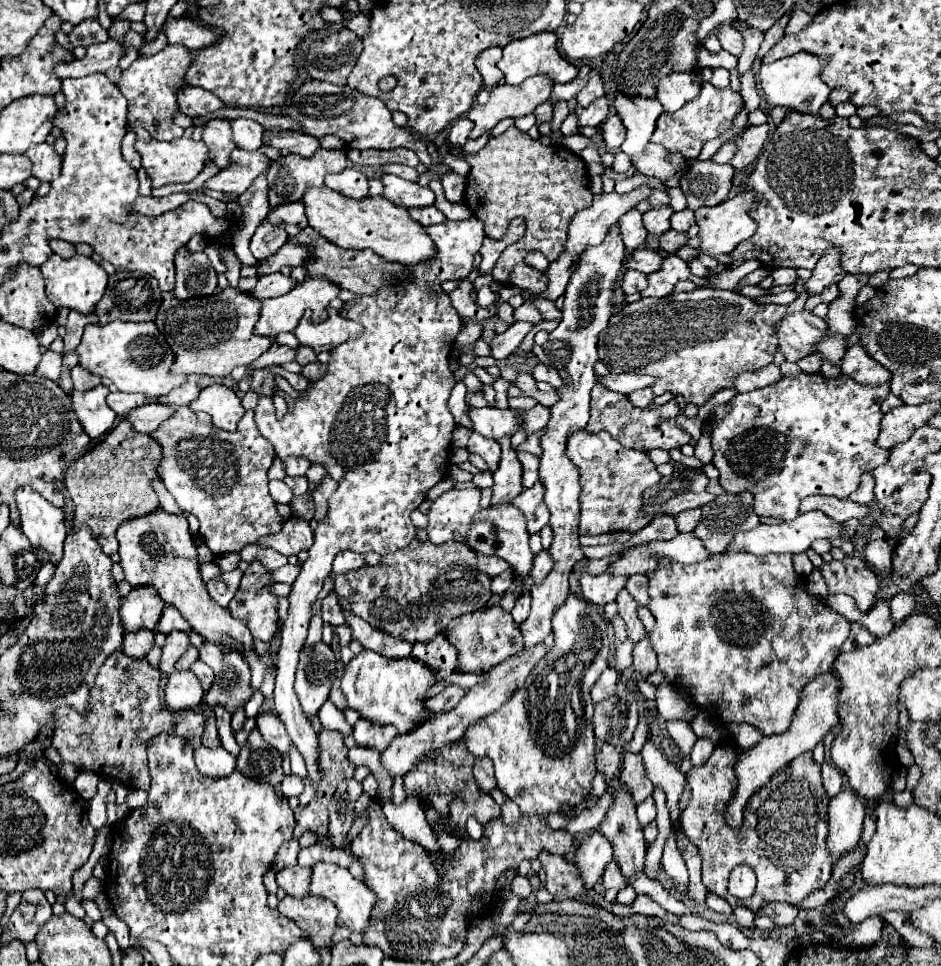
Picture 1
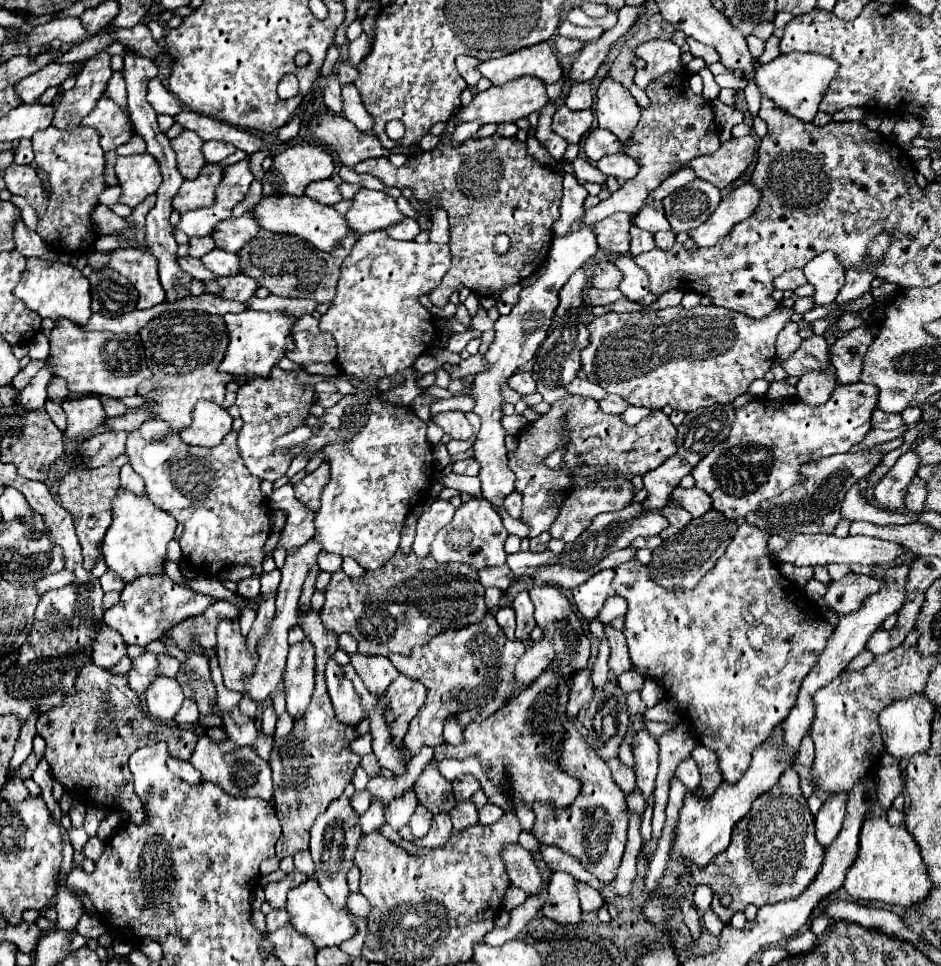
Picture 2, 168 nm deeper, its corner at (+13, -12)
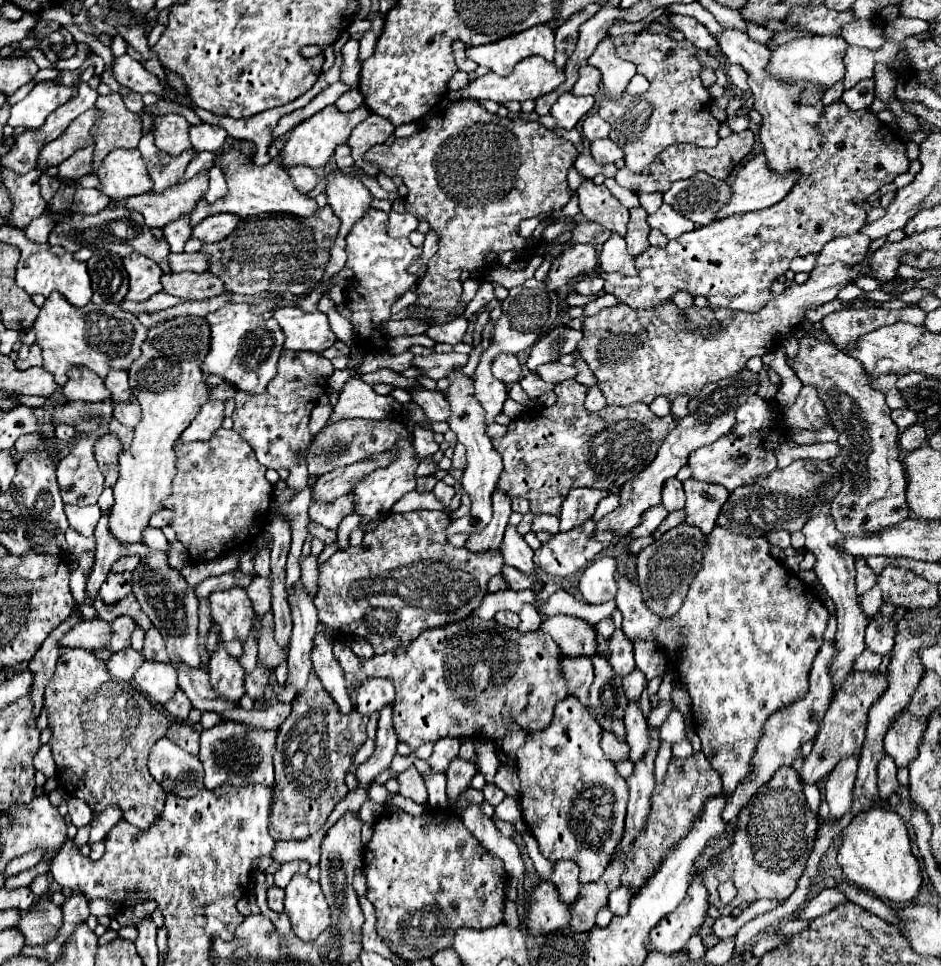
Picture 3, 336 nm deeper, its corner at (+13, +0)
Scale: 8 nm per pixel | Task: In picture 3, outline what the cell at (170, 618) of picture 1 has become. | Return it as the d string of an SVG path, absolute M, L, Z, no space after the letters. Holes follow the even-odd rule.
M231 587L227 591L213 593L209 599L211 599L211 617L221 627L221 639L225 643L233 639L245 643L251 631L251 621L255 617L255 611L247 597L247 589Z

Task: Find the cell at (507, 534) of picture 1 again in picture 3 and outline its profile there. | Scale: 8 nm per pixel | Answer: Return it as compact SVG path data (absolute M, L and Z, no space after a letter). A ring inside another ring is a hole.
M459 367L459 371L451 371L451 375L447 375L449 379L449 389L445 393L445 397L449 399L449 407L451 407L451 419L447 419L451 431L457 433L459 443L463 443L467 447L467 467L463 471L461 477L461 485L465 489L465 493L471 497L471 513L463 519L453 521L447 527L447 535L453 533L479 533L483 531L483 527L491 521L491 495L495 491L495 483L499 481L499 475L503 471L503 459L501 455L493 449L491 439L485 435L485 425L483 425L483 407L477 403L477 399L471 395L471 377L463 373L463 369Z

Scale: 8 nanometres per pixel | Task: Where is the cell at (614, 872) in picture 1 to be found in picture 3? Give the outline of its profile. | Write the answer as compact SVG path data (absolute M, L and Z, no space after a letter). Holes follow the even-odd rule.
M557 861L553 873L547 879L539 879L539 883L541 881L553 881L563 903L573 903L579 895L579 867L573 861Z

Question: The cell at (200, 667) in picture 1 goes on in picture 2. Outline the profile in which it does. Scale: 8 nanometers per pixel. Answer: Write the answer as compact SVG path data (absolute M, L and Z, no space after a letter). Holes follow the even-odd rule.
M185 699L183 707L175 715L175 721L177 723L197 723L197 719L199 719L199 713L197 713L195 701L193 699Z

